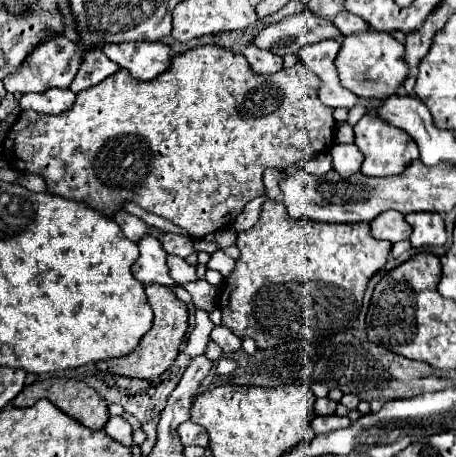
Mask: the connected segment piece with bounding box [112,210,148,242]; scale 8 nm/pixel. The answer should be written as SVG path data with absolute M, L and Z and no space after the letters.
M118 210L112 218L122 228L122 232L134 242L138 242L140 234L148 234L148 224L144 220L140 220L138 216L132 216L132 214L124 212L124 210Z

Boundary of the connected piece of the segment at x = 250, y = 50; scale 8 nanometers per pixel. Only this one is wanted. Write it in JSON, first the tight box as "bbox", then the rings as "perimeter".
{"bbox":[242,44,282,74],"perimeter":[[[254,44],[244,46],[242,54],[250,62],[252,70],[258,74],[272,74],[282,68],[282,56],[272,54],[270,50],[258,50],[258,46],[254,46]]]}

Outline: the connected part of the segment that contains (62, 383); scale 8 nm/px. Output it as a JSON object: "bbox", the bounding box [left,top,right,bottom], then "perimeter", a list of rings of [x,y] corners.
{"bbox":[12,378,110,430],"perimeter":[[[50,378],[50,380],[44,380],[44,382],[36,382],[36,384],[30,384],[26,386],[14,400],[12,404],[16,408],[26,408],[26,406],[34,406],[38,400],[50,400],[54,406],[58,406],[62,412],[66,412],[68,416],[76,418],[78,422],[82,422],[84,426],[88,426],[90,430],[102,430],[110,418],[108,414],[108,404],[106,400],[94,390],[90,388],[88,384],[84,382],[78,382],[78,380],[66,380],[66,378]]]}

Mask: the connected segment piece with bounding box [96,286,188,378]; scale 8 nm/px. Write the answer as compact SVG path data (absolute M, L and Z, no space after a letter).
M146 286L146 296L148 296L148 302L154 310L152 330L142 338L142 342L138 344L138 350L134 350L126 356L120 356L120 358L100 360L100 362L96 362L98 370L128 376L128 378L158 378L176 360L176 356L180 352L182 338L188 330L188 308L182 300L178 300L174 296L174 292L168 286Z

